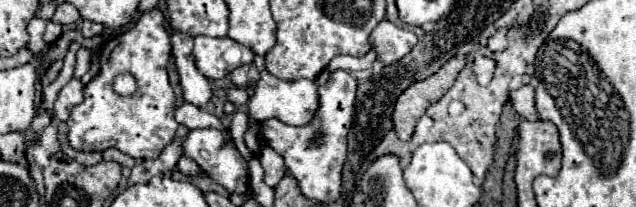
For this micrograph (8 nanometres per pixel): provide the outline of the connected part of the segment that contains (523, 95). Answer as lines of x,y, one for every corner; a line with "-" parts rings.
526,84
518,90
512,90
510,92
510,100
514,102
514,108
516,112
524,118
524,120
538,120
538,112
536,112
536,106
534,106
534,86

